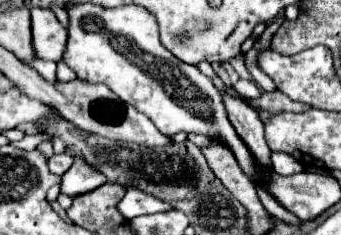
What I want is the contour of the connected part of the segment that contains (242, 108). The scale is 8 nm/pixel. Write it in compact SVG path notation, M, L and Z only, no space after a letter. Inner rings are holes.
M221 89L221 95L223 95L223 101L225 101L225 107L227 107L227 115L229 115L229 121L231 125L235 127L237 135L245 141L245 145L253 151L255 159L265 163L265 167L271 167L271 161L269 161L269 153L271 149L267 147L265 143L265 135L263 135L263 121L259 119L257 111L251 109L245 101L241 99L231 99L229 95L225 95L225 91Z

